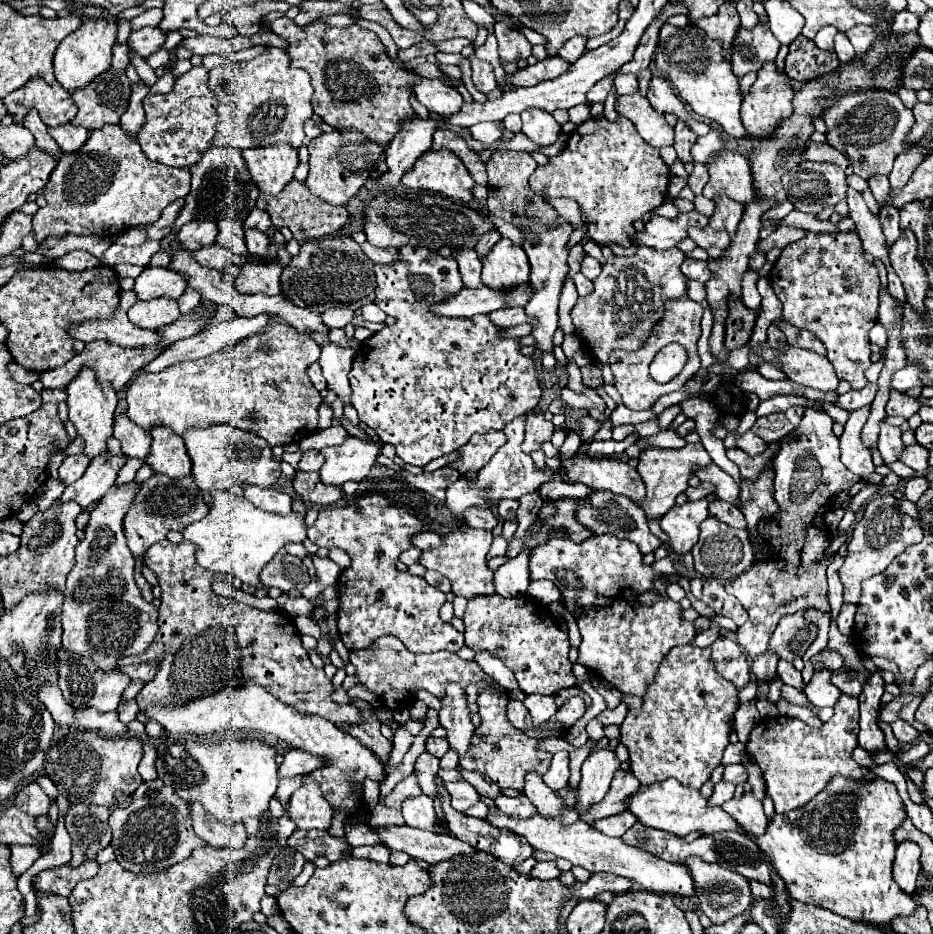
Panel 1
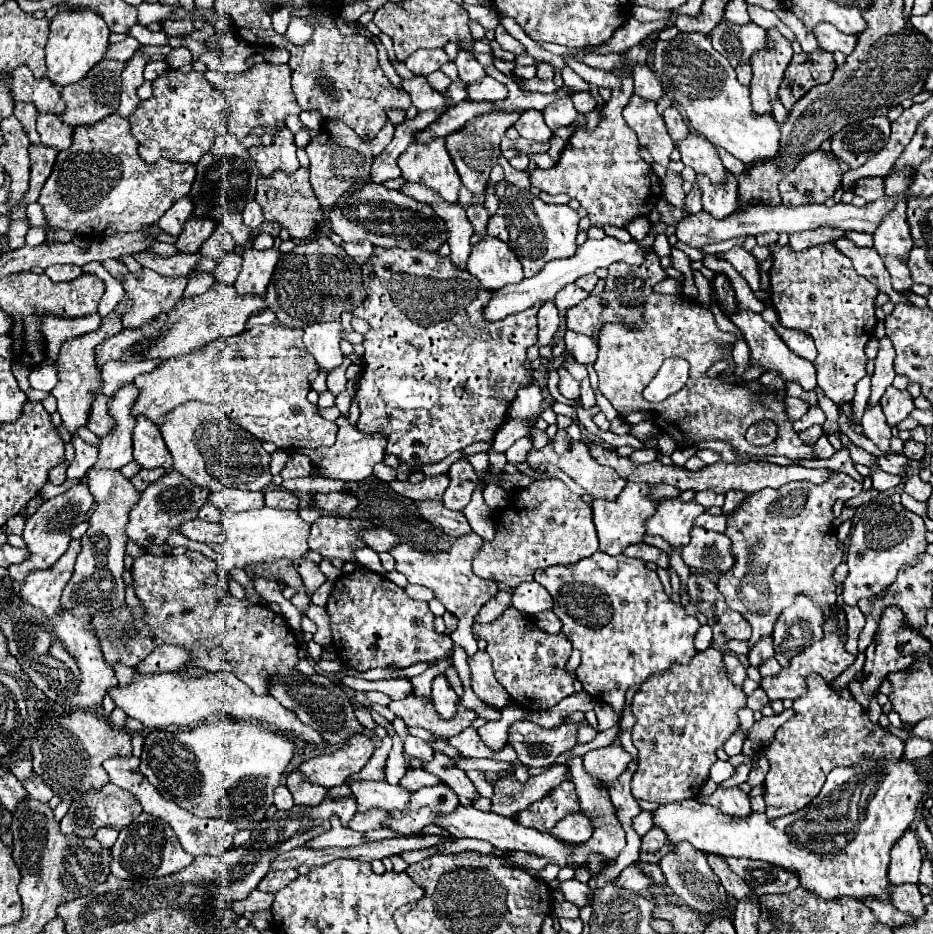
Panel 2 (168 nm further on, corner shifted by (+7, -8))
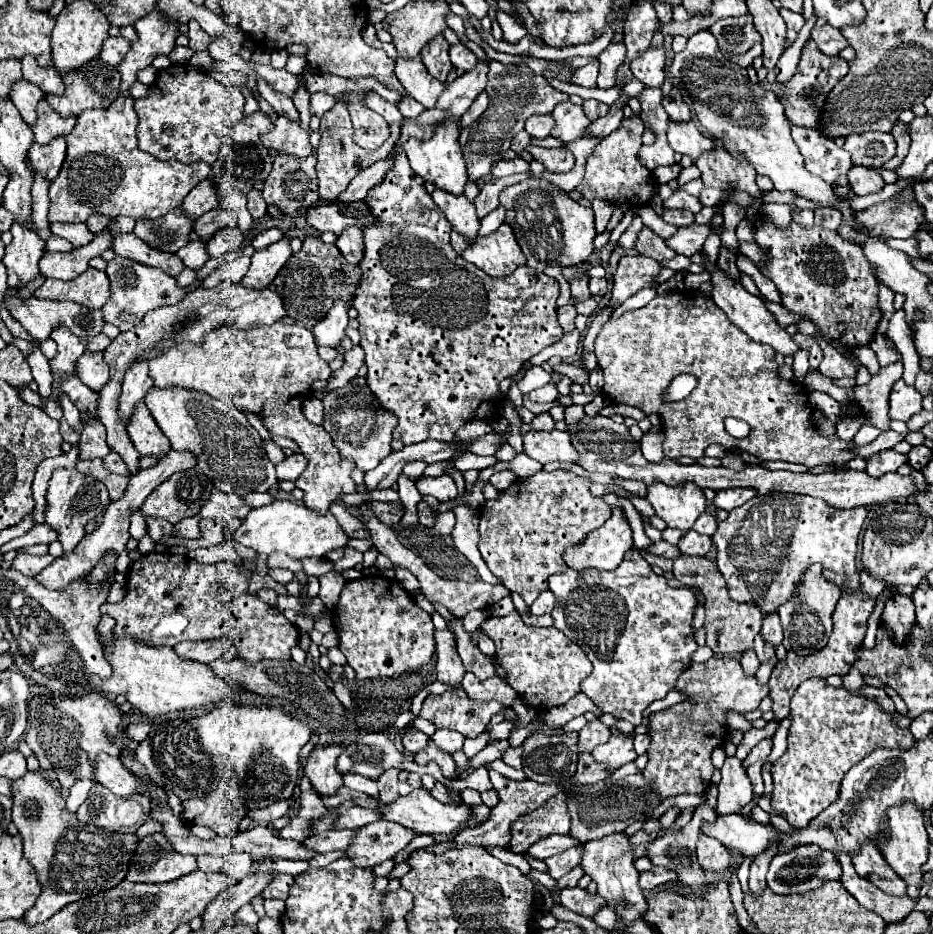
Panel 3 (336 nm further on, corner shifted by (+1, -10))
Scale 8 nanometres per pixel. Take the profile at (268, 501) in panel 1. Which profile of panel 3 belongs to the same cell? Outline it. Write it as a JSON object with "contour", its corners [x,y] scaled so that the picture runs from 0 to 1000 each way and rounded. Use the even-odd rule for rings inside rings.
{"contour":[[[227,527],[225,535],[217,542],[214,552],[217,555],[229,555],[229,557],[242,557],[242,555],[264,555],[268,548],[268,542],[264,535],[255,529],[240,529],[240,527]]]}

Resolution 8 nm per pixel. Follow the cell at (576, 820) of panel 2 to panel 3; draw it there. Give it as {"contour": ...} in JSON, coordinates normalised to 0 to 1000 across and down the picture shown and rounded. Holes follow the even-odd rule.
{"contour":[[[607,893],[607,895],[587,895],[583,899],[577,899],[574,904],[570,904],[566,908],[568,916],[577,919],[577,921],[583,921],[587,916],[594,916],[594,914],[602,914],[605,910],[611,910],[615,906],[624,906],[613,893]]]}

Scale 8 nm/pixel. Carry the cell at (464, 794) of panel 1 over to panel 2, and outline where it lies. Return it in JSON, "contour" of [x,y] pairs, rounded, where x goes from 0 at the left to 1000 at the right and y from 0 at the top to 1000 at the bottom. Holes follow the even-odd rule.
{"contour":[[[467,839],[461,844],[450,844],[437,857],[433,867],[420,867],[418,876],[409,880],[412,887],[418,887],[424,895],[444,895],[457,882],[463,882],[467,872],[480,872],[489,867],[491,852],[484,850],[484,844],[478,839]]]}

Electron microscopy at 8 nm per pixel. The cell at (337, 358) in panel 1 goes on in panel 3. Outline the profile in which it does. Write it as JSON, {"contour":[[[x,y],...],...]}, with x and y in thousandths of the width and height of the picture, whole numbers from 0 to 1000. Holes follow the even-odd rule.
{"contour":[[[360,323],[352,338],[337,349],[337,364],[339,370],[352,370],[352,373],[362,373],[364,366],[371,362],[371,349],[373,349],[373,325],[371,323]]]}

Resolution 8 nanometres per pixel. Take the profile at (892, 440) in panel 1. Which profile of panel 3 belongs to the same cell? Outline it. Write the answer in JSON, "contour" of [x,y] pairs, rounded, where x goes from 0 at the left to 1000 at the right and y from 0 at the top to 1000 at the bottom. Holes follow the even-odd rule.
{"contour":[[[967,385],[952,390],[950,394],[943,394],[941,403],[935,403],[935,407],[928,413],[915,415],[917,430],[924,435],[924,443],[928,445],[928,452],[943,458],[945,463],[954,460],[954,448],[952,448],[952,424],[960,407],[967,403]]]}

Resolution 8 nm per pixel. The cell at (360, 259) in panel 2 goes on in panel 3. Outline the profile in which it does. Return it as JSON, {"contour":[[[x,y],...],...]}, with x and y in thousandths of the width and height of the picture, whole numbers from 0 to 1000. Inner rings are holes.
{"contour":[[[382,242],[371,244],[369,251],[362,253],[360,263],[375,283],[386,283],[386,278],[390,276],[390,251],[388,251],[388,246]]]}

